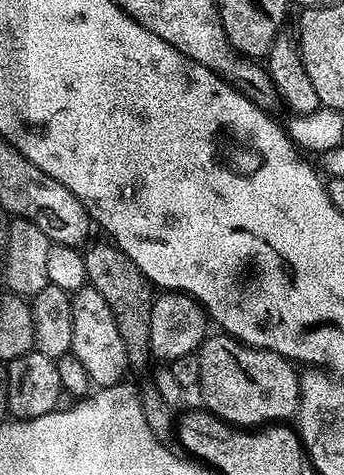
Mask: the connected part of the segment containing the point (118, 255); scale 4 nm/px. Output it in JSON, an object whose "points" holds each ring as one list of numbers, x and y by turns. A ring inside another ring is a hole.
{"points":[[106,242,106,244,97,244,94,248,88,248,86,247,83,252,89,275,88,287,99,290,99,294,103,294,103,299,107,301,107,306,111,306,115,326,119,326,119,338,123,338,123,346,127,350,130,369,136,370,136,368,145,367,148,369,151,364,149,348,151,346,151,312,155,299,154,285,150,284,148,278,139,270,139,266,135,266,135,262,131,258,127,258,127,254,123,254,116,244]]}

